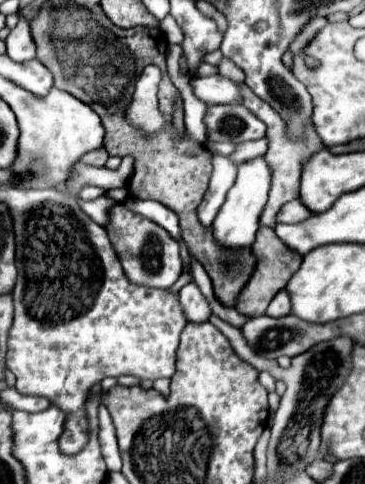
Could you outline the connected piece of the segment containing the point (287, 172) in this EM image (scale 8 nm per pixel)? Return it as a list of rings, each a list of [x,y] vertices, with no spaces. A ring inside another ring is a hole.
[[[241,83],[241,95],[243,95],[243,101],[241,105],[245,105],[247,109],[251,109],[265,125],[267,125],[267,139],[269,139],[269,149],[265,153],[271,169],[273,169],[273,183],[271,183],[271,191],[269,191],[269,201],[261,213],[261,225],[275,225],[275,217],[277,217],[277,211],[291,199],[297,199],[299,197],[299,181],[301,181],[301,171],[303,171],[303,165],[305,161],[311,157],[311,155],[317,153],[324,144],[316,133],[314,126],[308,125],[305,130],[305,137],[298,141],[289,141],[285,137],[285,121],[277,115],[277,111],[273,111],[263,99],[259,99],[245,83]]]

